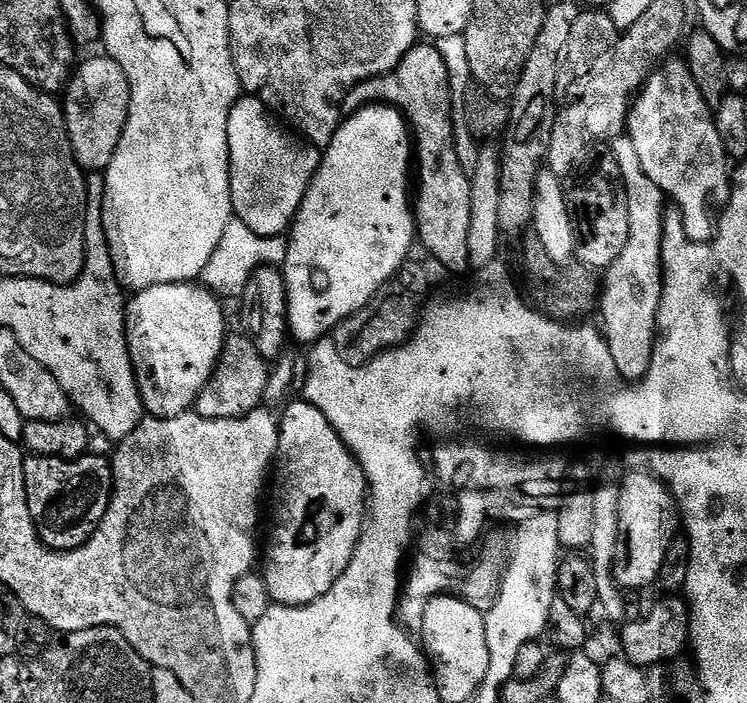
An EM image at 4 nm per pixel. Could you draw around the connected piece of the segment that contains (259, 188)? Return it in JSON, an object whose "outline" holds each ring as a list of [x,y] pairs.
{"outline":[[[241,98],[228,112],[228,199],[230,212],[259,236],[280,236],[289,231],[308,185],[318,167],[317,157],[299,139],[291,140],[283,127],[275,128],[255,98]]]}

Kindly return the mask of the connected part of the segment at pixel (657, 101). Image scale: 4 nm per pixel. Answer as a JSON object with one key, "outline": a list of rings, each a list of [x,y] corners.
{"outline":[[[681,59],[671,60],[648,74],[629,107],[624,126],[637,151],[642,173],[678,206],[685,239],[709,243],[713,239],[710,196],[726,172],[728,152],[687,65]]]}

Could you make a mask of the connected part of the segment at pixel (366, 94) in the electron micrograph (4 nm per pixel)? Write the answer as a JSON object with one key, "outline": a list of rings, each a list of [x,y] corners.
{"outline":[[[426,44],[413,45],[403,53],[391,72],[374,79],[364,80],[354,87],[347,89],[338,104],[338,110],[344,116],[352,115],[373,104],[386,103],[394,107],[409,120],[411,125],[416,124],[417,128],[432,134],[441,133],[443,119],[438,119],[438,100],[441,98],[441,90],[444,86],[446,70],[440,55],[432,46]]]}

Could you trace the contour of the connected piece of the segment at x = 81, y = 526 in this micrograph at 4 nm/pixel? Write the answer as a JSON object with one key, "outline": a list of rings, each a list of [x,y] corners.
{"outline":[[[35,454],[27,457],[29,460],[22,468],[22,492],[26,497],[26,511],[31,519],[32,527],[36,530],[36,539],[46,548],[54,552],[69,552],[71,548],[81,548],[96,531],[98,524],[97,513],[92,513],[100,504],[100,480],[92,473],[87,459],[80,458],[75,462],[59,458],[41,458]]]}

